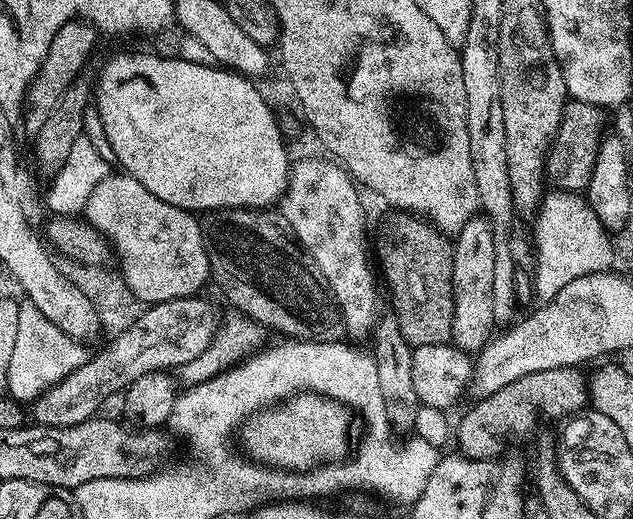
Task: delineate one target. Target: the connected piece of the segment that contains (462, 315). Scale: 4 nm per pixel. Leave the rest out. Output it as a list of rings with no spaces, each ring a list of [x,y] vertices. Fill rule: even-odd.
[[[475,215],[471,217],[468,223],[464,223],[462,229],[457,230],[452,241],[454,247],[452,341],[463,353],[471,355],[477,354],[485,347],[486,342],[491,340],[496,329],[492,291],[493,276],[496,275],[495,232],[494,226],[485,216]]]

